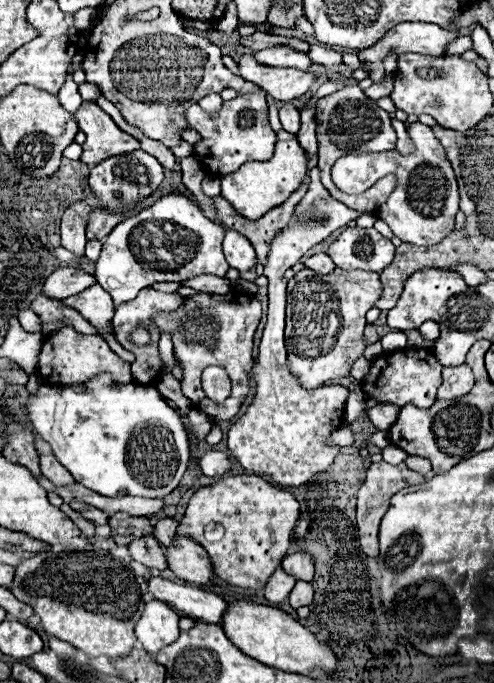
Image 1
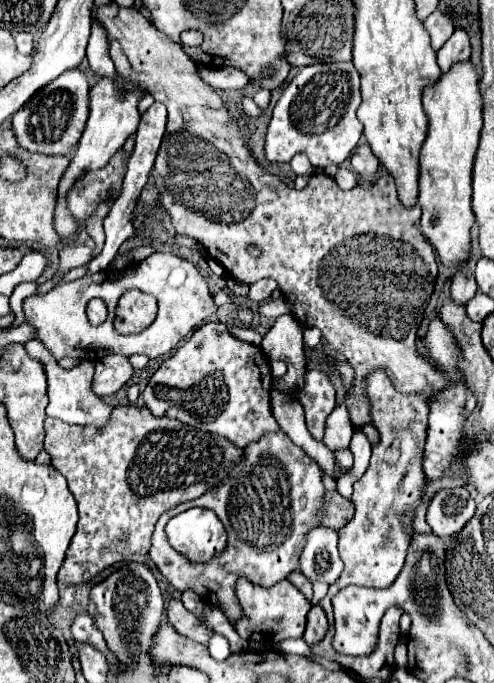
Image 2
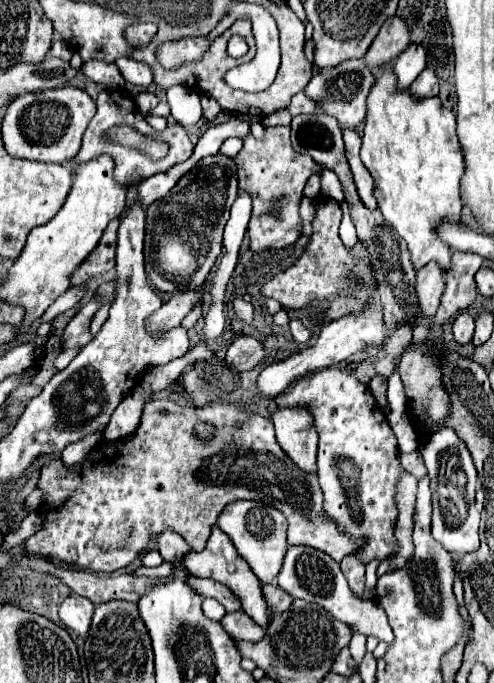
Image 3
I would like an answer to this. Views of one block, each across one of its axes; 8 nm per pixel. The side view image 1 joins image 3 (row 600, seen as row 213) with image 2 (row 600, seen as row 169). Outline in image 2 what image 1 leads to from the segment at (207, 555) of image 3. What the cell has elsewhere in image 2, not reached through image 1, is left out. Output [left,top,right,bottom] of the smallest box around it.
[236,578,310,640]

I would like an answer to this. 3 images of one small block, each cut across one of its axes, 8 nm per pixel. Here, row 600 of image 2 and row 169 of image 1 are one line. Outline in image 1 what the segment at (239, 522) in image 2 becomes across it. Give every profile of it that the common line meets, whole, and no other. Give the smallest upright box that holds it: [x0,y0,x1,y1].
[186,92,276,176]

